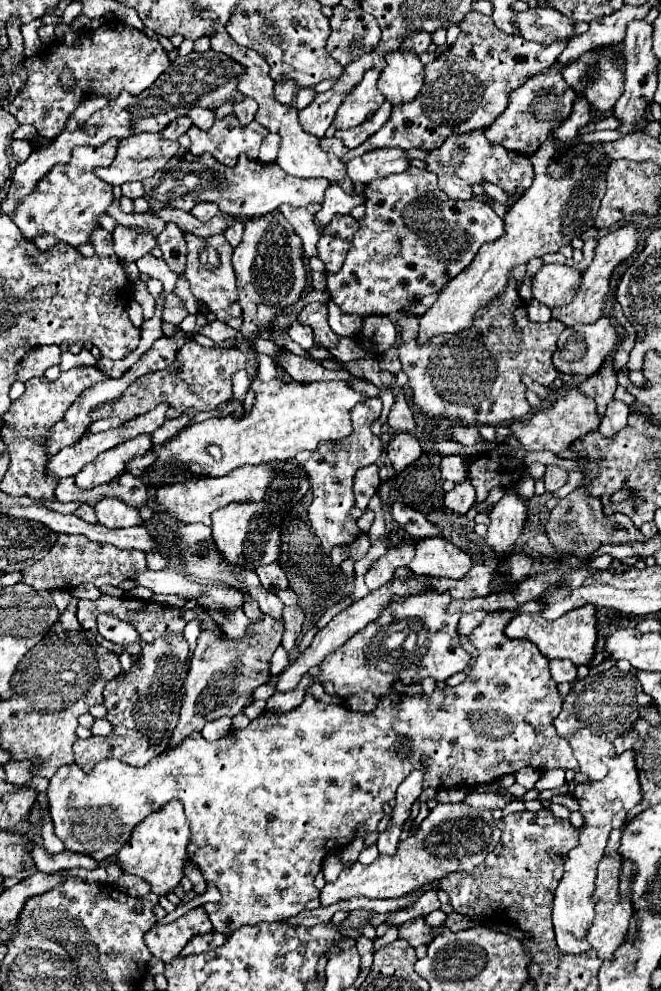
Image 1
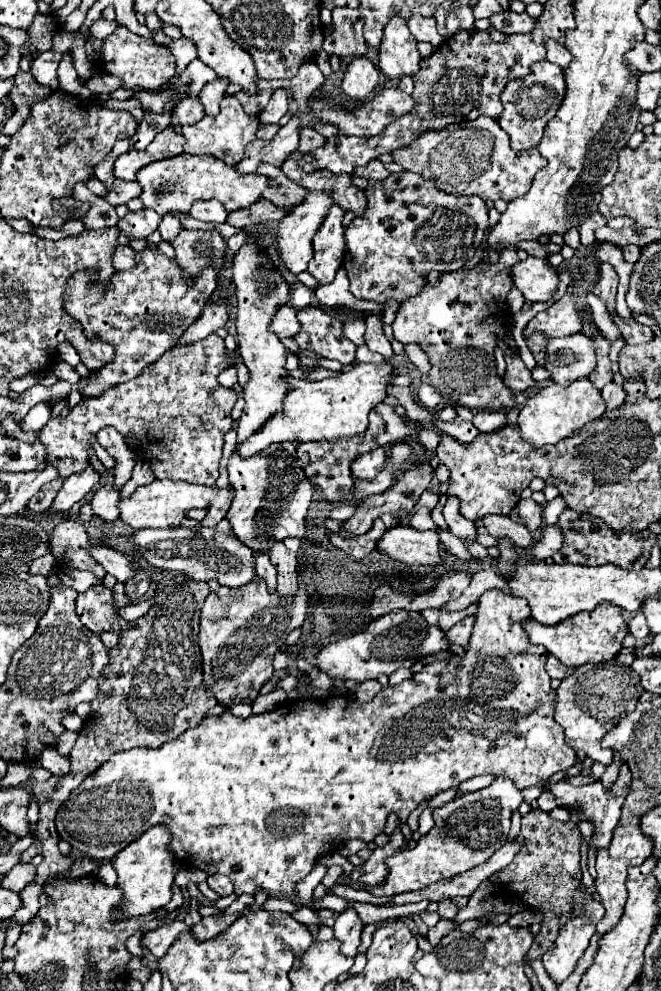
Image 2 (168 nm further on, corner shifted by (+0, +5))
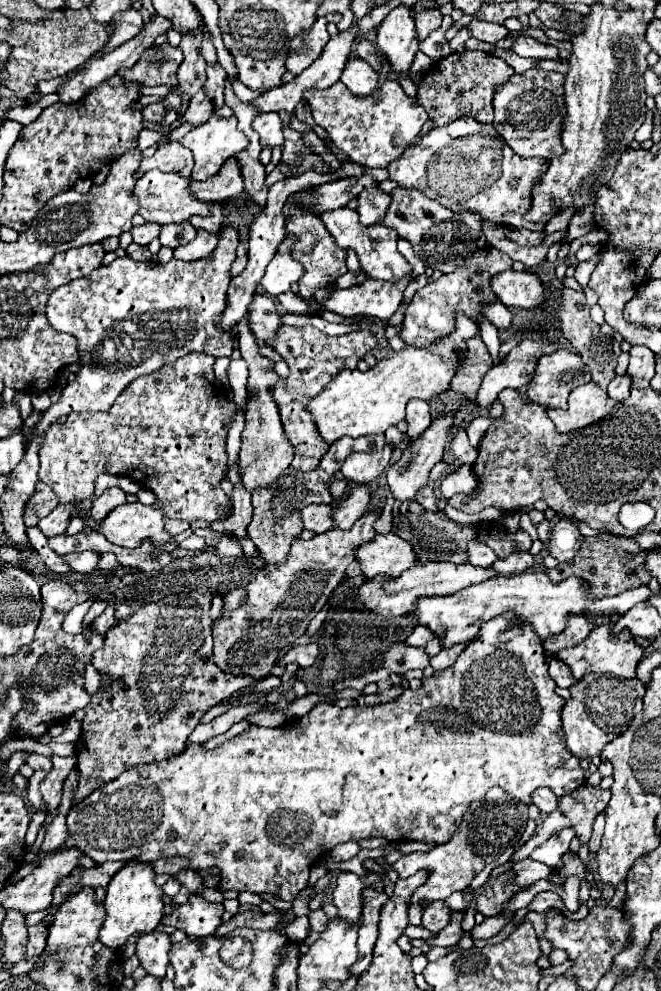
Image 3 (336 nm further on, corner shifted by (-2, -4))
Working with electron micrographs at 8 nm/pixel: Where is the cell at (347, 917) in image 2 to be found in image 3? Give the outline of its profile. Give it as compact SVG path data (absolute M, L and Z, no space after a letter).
M341 872L335 882L333 890L333 904L339 910L341 920L345 920L349 926L357 924L361 918L361 890L363 882L353 872Z

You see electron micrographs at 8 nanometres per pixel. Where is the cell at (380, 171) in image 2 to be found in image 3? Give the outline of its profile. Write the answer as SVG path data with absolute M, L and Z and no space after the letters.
M379 186L375 188L369 188L369 190L363 190L359 196L357 196L357 212L359 212L359 220L361 224L379 224L379 220L383 218L387 206L389 206L389 194L385 194Z

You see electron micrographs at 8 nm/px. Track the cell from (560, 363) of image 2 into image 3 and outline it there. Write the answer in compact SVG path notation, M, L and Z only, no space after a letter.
M561 348L537 360L527 396L531 402L565 410L571 390L585 382L591 382L591 372L585 368L581 356Z

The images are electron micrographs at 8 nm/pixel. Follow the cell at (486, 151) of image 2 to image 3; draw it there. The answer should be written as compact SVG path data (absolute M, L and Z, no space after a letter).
M463 116L443 128L433 128L421 140L401 154L401 158L393 160L389 164L389 178L395 180L403 188L419 188L425 192L425 196L435 198L443 206L449 206L449 210L477 210L483 220L491 220L497 224L513 224L529 230L541 230L545 222L533 224L525 222L523 214L531 206L531 186L539 180L539 176L545 172L547 160L545 158L521 158L517 156L501 136L497 136L497 130L493 124L479 124L471 116Z

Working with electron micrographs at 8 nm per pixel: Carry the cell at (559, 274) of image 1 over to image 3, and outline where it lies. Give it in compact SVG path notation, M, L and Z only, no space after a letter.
M505 270L491 280L491 288L499 302L505 306L517 306L517 308L537 308L543 302L545 288L537 274L533 272L515 272Z

